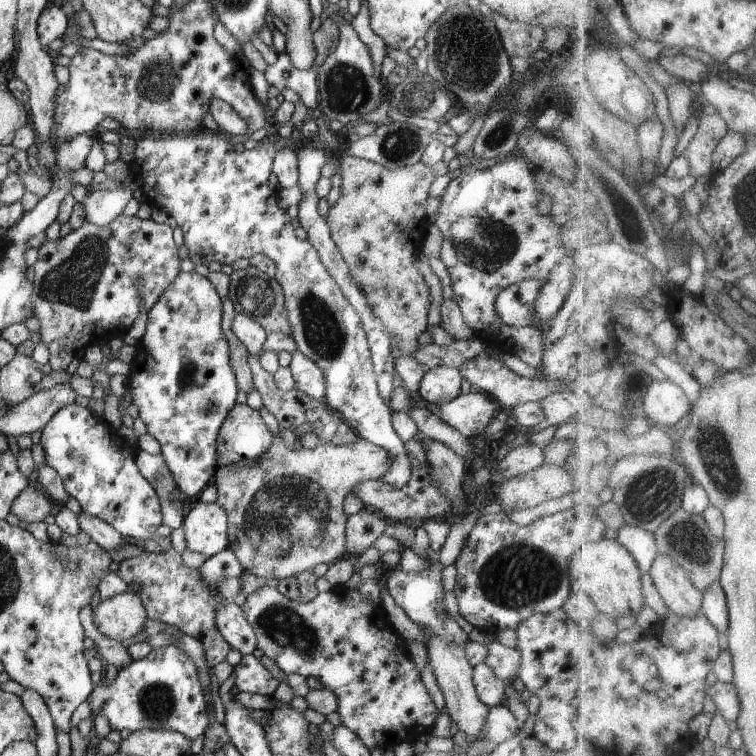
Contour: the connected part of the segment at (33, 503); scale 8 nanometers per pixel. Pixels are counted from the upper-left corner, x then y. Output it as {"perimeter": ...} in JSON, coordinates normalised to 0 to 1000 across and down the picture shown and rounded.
{"perimeter":[[[37,642],[16,665],[15,677],[33,690],[56,690],[71,668],[65,660],[50,647]]]}

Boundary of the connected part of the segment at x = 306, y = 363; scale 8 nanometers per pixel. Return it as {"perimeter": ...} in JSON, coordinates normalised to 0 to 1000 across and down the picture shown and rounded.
{"perimeter":[[[397,464],[386,467],[385,491],[390,513],[422,530],[427,530],[431,507],[426,488]]]}

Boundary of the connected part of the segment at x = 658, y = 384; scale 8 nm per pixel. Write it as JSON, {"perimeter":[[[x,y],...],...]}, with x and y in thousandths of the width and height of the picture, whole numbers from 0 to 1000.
{"perimeter":[[[889,501],[865,503],[853,516],[852,541],[872,563],[885,566],[918,542],[907,516]]]}

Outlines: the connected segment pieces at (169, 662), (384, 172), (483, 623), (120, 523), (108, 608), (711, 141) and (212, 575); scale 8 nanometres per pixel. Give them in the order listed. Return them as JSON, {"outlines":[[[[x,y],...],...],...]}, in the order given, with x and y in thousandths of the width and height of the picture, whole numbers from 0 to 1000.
{"outlines":[[[[230,853],[202,857],[196,868],[159,884],[148,905],[136,896],[115,927],[123,947],[140,947],[153,967],[233,966],[254,980],[270,974],[279,955],[259,880]]],[[[466,205],[447,208],[452,259],[450,265],[437,272],[430,287],[437,303],[437,312],[450,331],[452,341],[460,349],[463,365],[468,376],[481,389],[484,399],[508,430],[511,442],[516,444],[516,458],[521,476],[526,471],[549,471],[556,463],[553,446],[566,434],[566,410],[570,396],[566,377],[556,358],[550,354],[553,333],[553,315],[545,317],[542,310],[553,307],[553,296],[563,286],[563,265],[570,258],[570,243],[577,238],[574,222],[561,217],[557,212],[521,225],[513,225],[504,217],[485,213]]],[[[783,665],[761,667],[751,675],[712,685],[696,696],[679,692],[669,677],[635,681],[599,745],[604,754],[604,771],[599,782],[606,792],[608,812],[627,831],[659,836],[683,833],[689,823],[705,812],[725,812],[743,804],[755,784],[751,746],[759,728],[769,721],[778,726],[778,720],[794,717],[810,708],[804,693],[796,688]]],[[[95,533],[63,556],[53,587],[61,614],[77,624],[87,651],[103,661],[110,677],[142,690],[167,712],[198,713],[216,693],[210,656],[183,622],[183,598],[155,570],[115,538]]],[[[169,782],[135,794],[122,807],[122,815],[130,833],[156,849],[172,847],[183,836],[188,837],[194,819],[185,787]]],[[[952,148],[929,153],[925,173],[905,202],[915,214],[918,233],[938,233],[946,226],[942,214],[944,201],[966,172],[968,173],[968,169],[963,159],[954,153]]],[[[299,724],[283,735],[274,738],[265,749],[265,762],[275,772],[278,780],[288,782],[288,775],[302,765],[317,763],[324,754],[307,728]]]]}

